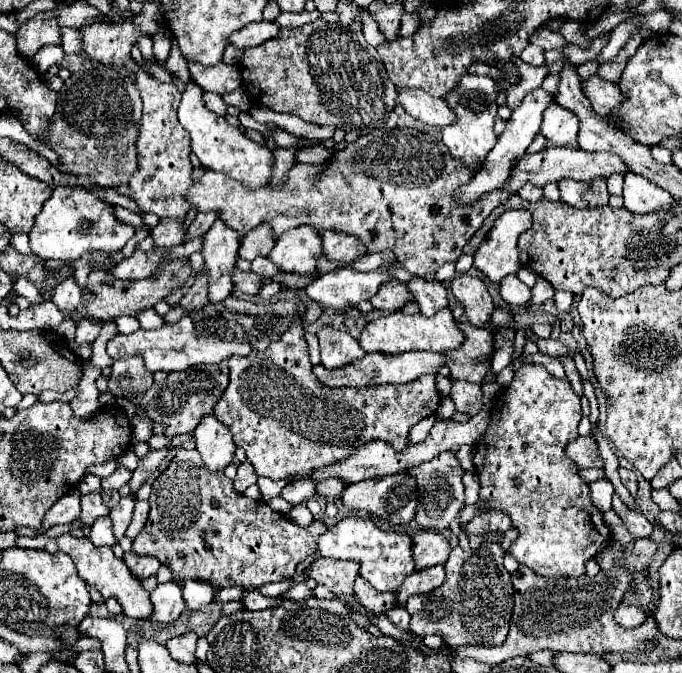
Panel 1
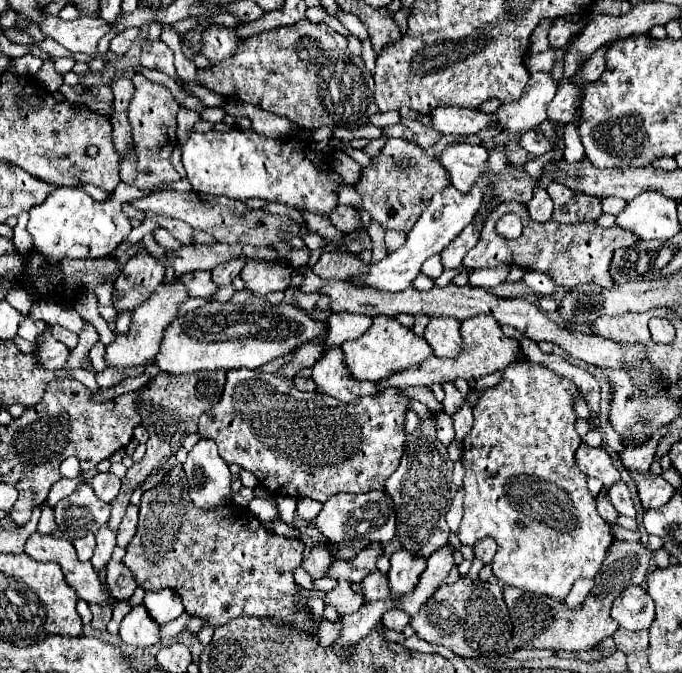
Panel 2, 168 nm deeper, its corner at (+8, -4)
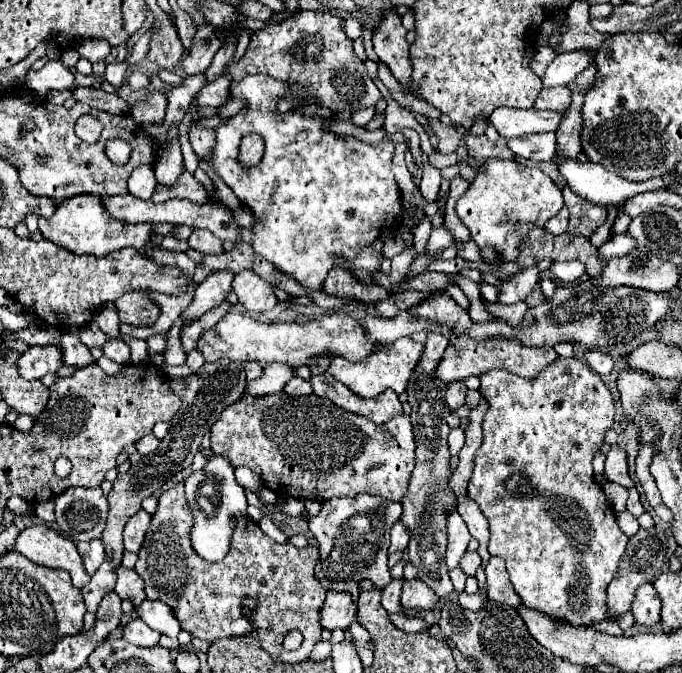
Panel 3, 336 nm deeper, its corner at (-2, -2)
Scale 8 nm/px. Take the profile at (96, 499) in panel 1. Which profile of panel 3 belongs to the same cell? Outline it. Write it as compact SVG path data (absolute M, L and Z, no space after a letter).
M68 488L56 500L56 524L74 542L100 538L106 528L108 500L100 488Z

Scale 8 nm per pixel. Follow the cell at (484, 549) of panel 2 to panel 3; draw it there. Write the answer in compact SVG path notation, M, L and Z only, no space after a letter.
M492 556L486 564L486 594L490 600L496 602L504 602L512 608L518 608L522 604L522 600L516 596L510 580L508 580L508 572L504 568L504 560Z

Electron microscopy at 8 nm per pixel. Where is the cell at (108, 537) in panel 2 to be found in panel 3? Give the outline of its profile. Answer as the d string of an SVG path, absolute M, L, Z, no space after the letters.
M106 558L92 576L92 580L88 582L88 586L82 590L88 612L94 612L98 608L100 600L114 590L114 584L116 584L116 568L112 568L112 562Z

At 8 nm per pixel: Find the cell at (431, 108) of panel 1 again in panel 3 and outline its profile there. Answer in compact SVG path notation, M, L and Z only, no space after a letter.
M496 108L488 116L488 124L496 128L502 138L516 138L534 132L550 132L560 124L560 116L550 110L516 110L516 108Z

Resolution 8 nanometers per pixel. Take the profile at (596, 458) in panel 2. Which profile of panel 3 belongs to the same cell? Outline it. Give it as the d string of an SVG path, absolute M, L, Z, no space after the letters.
M612 446L610 452L606 454L606 462L604 462L604 476L610 482L616 482L624 488L632 486L632 480L628 476L628 466L626 466L626 452Z

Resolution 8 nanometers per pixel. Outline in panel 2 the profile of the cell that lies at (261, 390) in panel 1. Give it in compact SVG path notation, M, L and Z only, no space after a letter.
M230 370L222 400L214 410L202 414L198 422L198 436L214 440L226 464L238 464L252 472L258 484L272 496L304 496L326 502L338 492L358 494L384 488L404 452L404 414L408 400L410 398L398 394L398 390L386 388L378 398L360 398L358 402L344 404L324 394L294 390L292 380L286 382L284 378L274 378L274 374Z

